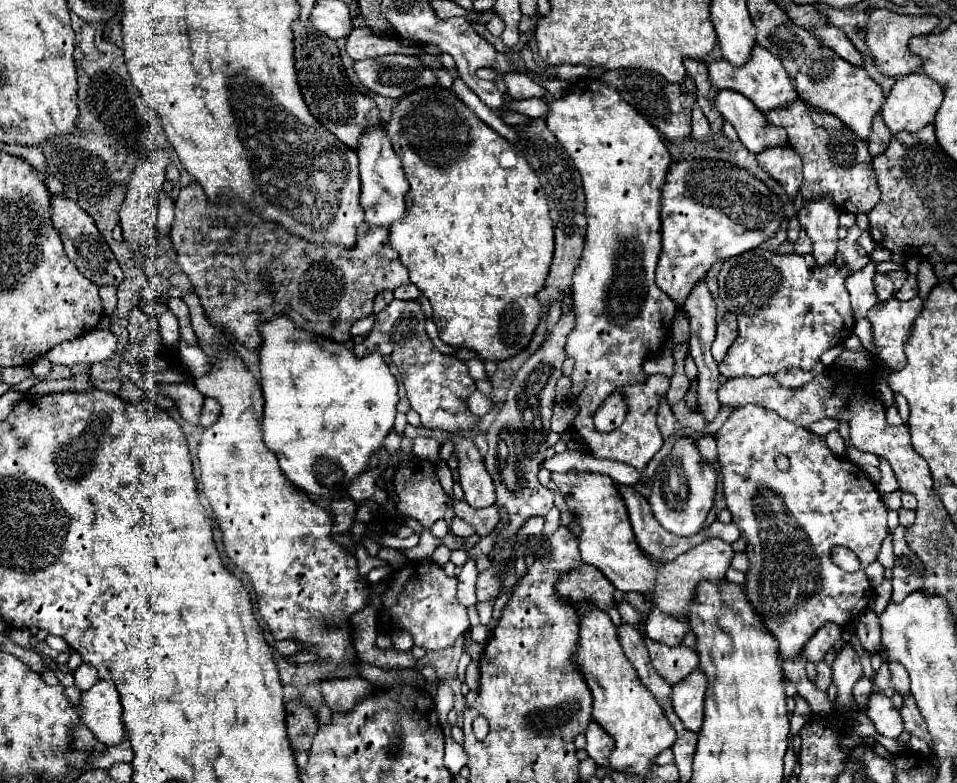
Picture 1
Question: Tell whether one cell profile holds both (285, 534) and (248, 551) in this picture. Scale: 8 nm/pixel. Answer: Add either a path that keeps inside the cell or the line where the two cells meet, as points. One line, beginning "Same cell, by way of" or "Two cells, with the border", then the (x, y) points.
Same cell, by way of (268, 559), (248, 554)

